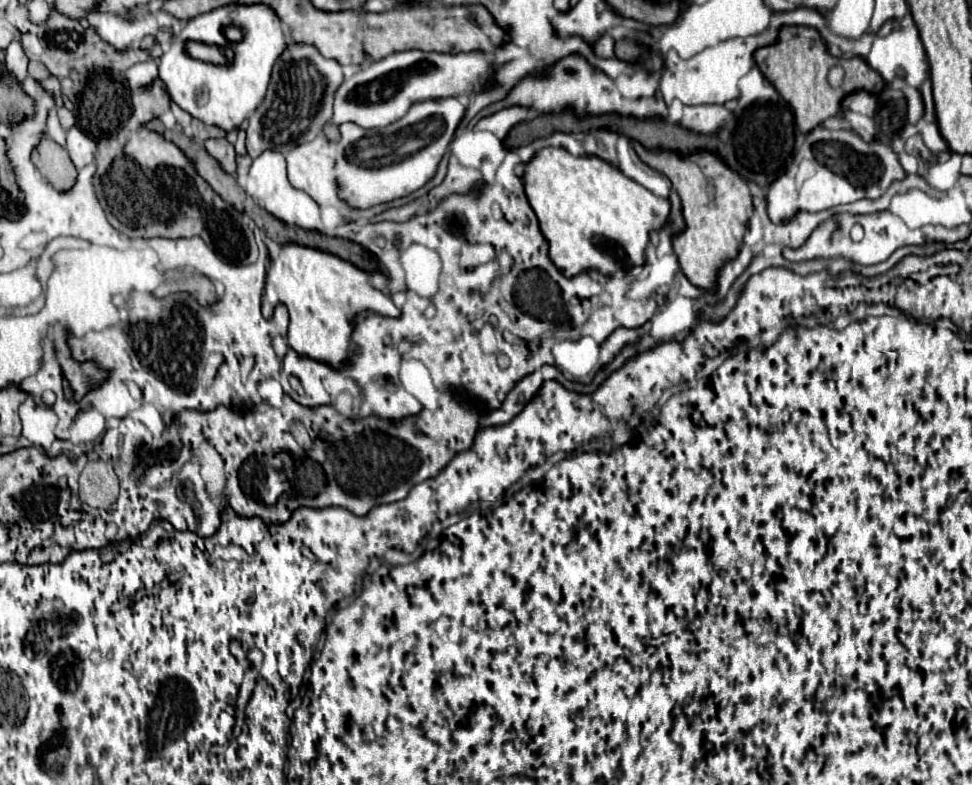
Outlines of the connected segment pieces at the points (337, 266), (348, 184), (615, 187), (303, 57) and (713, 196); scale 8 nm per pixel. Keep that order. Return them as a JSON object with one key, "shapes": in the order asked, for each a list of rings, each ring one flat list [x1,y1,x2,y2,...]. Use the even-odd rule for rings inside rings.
{"shapes":[[[286,244,280,256,272,260,266,282,268,286,262,296,264,318,270,320,274,308,284,304,290,312,290,332,286,336,290,348,302,358,312,358,332,368,342,368,348,364,352,332,364,312,392,318,400,316,400,310,394,306,392,298,374,288,364,270,334,254,314,248]],[[444,98,444,102,418,102,412,106,402,118,396,122,384,126,384,128,362,128,354,122,340,124,340,142,336,144,336,184,338,184,338,196,350,206,350,208,370,208,376,204,392,202,398,198,404,198,416,190,420,190,438,170,438,164,460,124,464,118,464,106,458,102,458,98]],[[544,148,526,164,524,188,536,216,540,218,540,228,550,242,550,258,568,278,588,270,612,276,616,272,630,272,634,266,642,266,646,262,650,234,668,224,670,202,666,198,652,194,598,156,572,156,564,148]],[[288,46,276,60,268,94,246,122,246,150,250,158,258,158,266,150,288,154,302,142,316,138,320,128,332,118,332,102,338,86,344,80,342,66,336,60,324,58,314,46]],[[634,142,632,148,642,162,670,178,682,200,686,230,674,238,680,270,694,286,714,292,720,268,738,256,748,230,748,220,752,218,754,206,748,184,712,152,694,152,690,156,680,156,676,152,650,152,638,142]]]}

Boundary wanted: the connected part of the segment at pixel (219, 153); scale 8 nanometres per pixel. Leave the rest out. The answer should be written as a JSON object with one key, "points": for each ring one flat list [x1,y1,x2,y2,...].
{"points":[[216,138,216,160,226,174,236,174,234,146,226,138]]}

